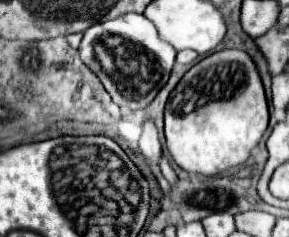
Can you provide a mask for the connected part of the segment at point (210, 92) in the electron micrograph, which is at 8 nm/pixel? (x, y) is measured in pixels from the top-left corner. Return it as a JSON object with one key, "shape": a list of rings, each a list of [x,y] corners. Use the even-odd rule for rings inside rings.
{"shape":[[[223,49],[201,59],[183,75],[165,105],[165,137],[173,161],[187,173],[201,173],[205,177],[245,163],[251,149],[257,147],[257,143],[261,141],[267,123],[269,111],[259,71],[251,55],[241,49]]]}

